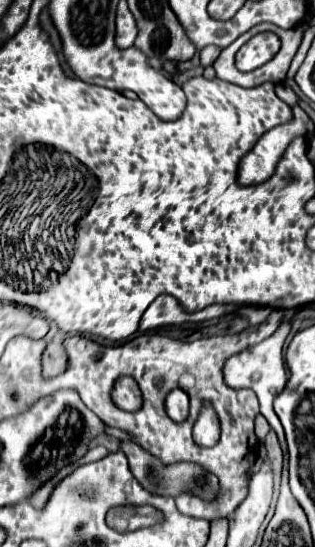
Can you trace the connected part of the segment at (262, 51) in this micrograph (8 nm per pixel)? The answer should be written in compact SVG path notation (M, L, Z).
M272 32L256 34L248 44L244 44L236 54L236 68L250 72L266 64L280 48L280 38Z

